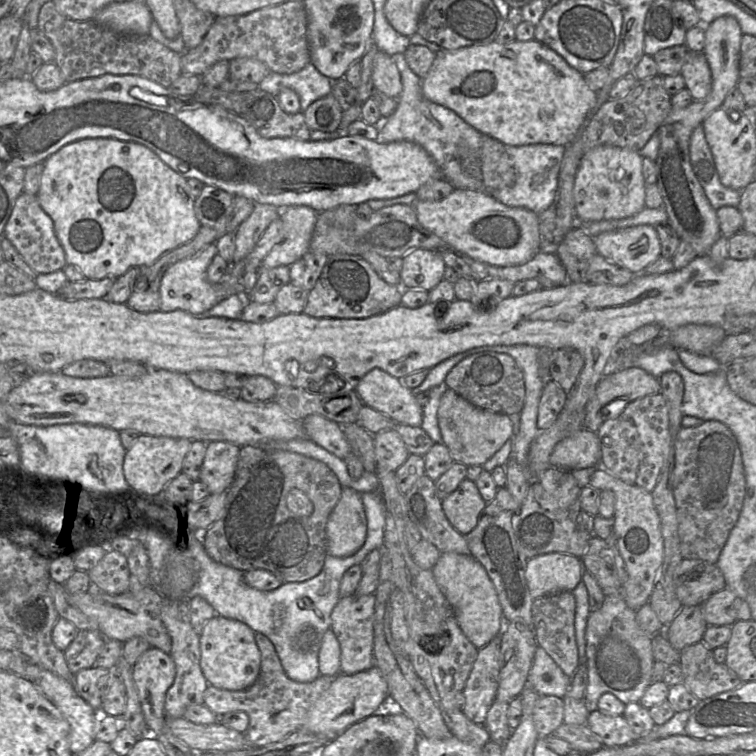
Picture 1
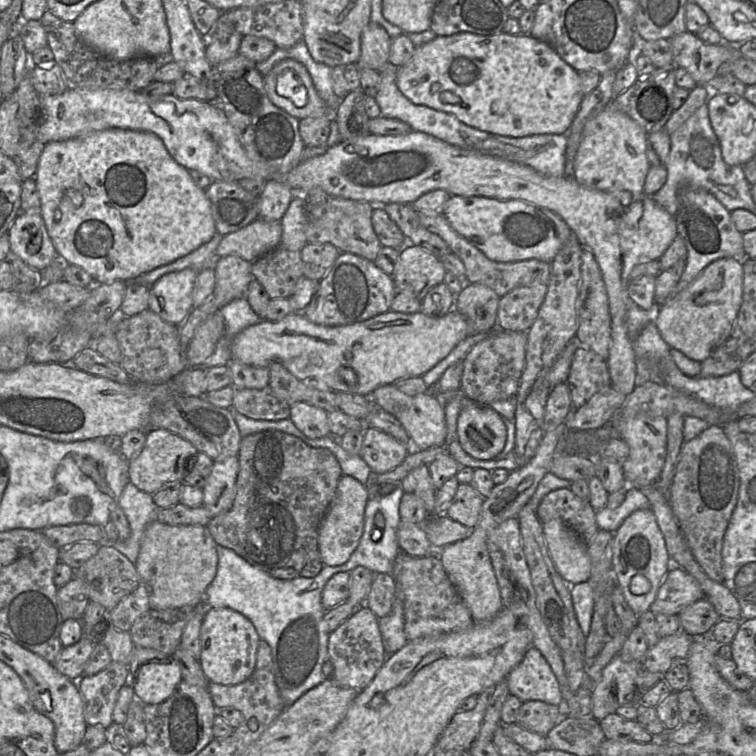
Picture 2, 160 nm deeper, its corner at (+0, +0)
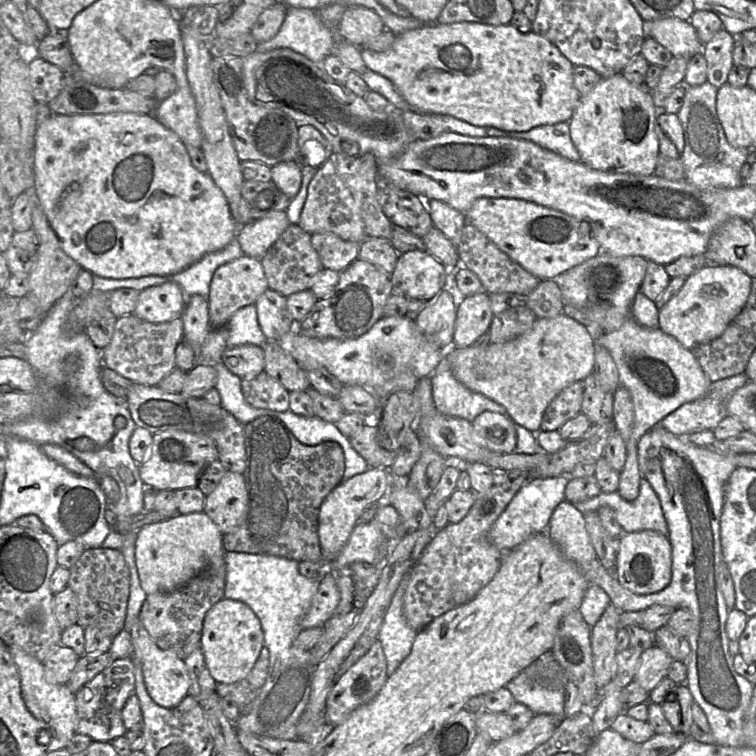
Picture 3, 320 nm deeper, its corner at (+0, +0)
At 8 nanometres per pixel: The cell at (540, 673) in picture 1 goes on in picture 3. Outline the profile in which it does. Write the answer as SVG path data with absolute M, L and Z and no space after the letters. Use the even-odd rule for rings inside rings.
M520 672L506 684L517 703L524 704L535 715L549 714L559 721L565 717L564 692L562 687L551 687L535 681Z

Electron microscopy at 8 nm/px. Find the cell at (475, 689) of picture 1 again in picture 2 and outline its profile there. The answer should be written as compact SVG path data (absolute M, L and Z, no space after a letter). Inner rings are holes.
M492 690L477 695L477 704L470 711L458 711L440 736L437 746L443 750L468 750L480 733Z

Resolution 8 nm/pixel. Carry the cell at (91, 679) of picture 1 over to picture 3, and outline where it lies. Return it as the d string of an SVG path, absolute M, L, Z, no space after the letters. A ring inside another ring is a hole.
M133 657L112 661L104 670L87 682L75 694L77 724L76 733L89 736L94 741L111 742L125 736L127 729L122 719L122 709L135 691L135 667Z

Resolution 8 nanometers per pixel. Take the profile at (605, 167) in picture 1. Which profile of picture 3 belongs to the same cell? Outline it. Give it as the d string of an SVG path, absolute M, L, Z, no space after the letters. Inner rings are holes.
M621 73L602 78L588 94L580 97L569 121L570 137L580 155L580 161L592 169L609 173L653 175L659 156L659 141L655 132L659 112L651 91L644 86L629 82Z

